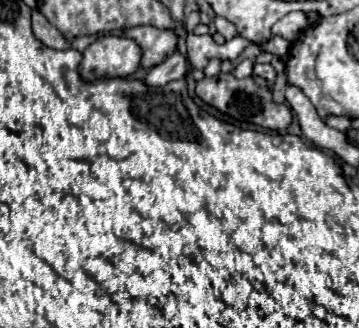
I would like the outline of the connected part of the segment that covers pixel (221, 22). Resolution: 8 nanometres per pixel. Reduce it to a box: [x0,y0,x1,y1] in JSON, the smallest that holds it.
[215,17,238,41]

